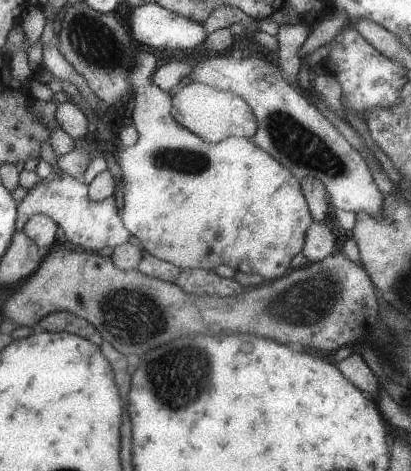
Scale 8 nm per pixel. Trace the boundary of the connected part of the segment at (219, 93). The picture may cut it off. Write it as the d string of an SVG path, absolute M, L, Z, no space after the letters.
M198 81L180 87L173 96L173 116L182 127L208 143L218 143L230 136L251 138L258 131L257 116L249 103L231 91L210 87Z

